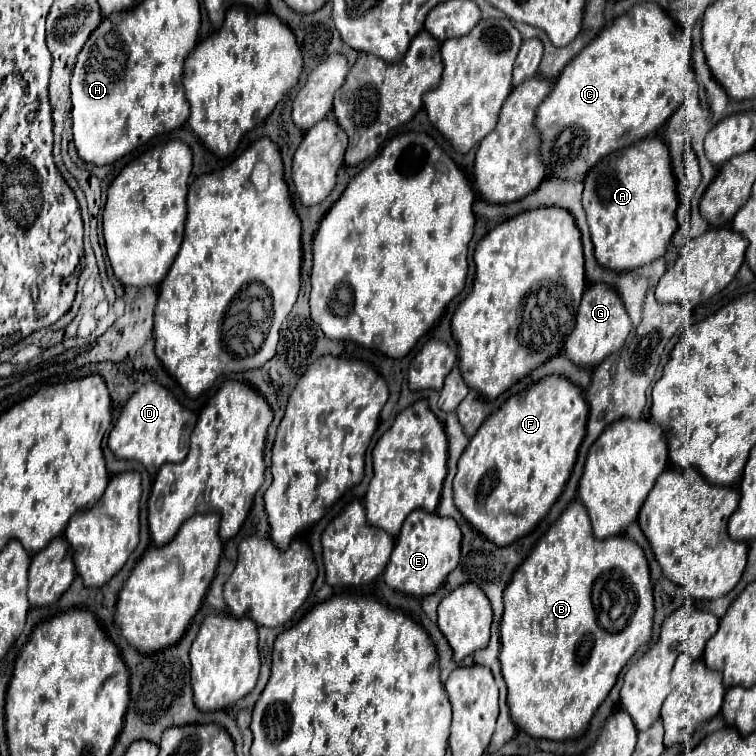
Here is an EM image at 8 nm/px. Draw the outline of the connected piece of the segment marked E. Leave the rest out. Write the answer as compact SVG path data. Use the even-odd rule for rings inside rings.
M414 510L404 520L402 532L396 540L392 558L386 566L386 584L406 596L428 596L434 594L448 578L448 574L458 566L460 560L460 528L452 518L430 514L426 510Z

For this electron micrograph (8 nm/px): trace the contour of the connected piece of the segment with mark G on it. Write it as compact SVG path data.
M594 284L584 292L576 326L564 344L564 354L580 368L596 368L606 356L624 346L630 330L632 330L632 320L616 290L612 290L606 284Z

